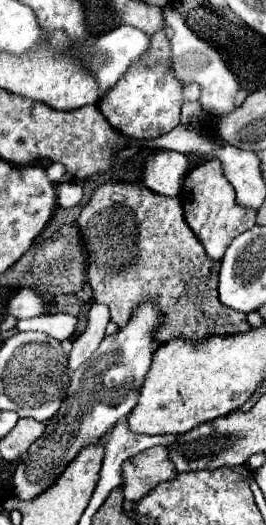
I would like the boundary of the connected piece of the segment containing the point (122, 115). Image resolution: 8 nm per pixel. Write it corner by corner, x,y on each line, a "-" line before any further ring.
163,30
151,38
151,48
143,60
135,60
123,78
99,100
99,110
107,122
125,136
155,140
179,124
183,104
183,84
171,66
171,44

